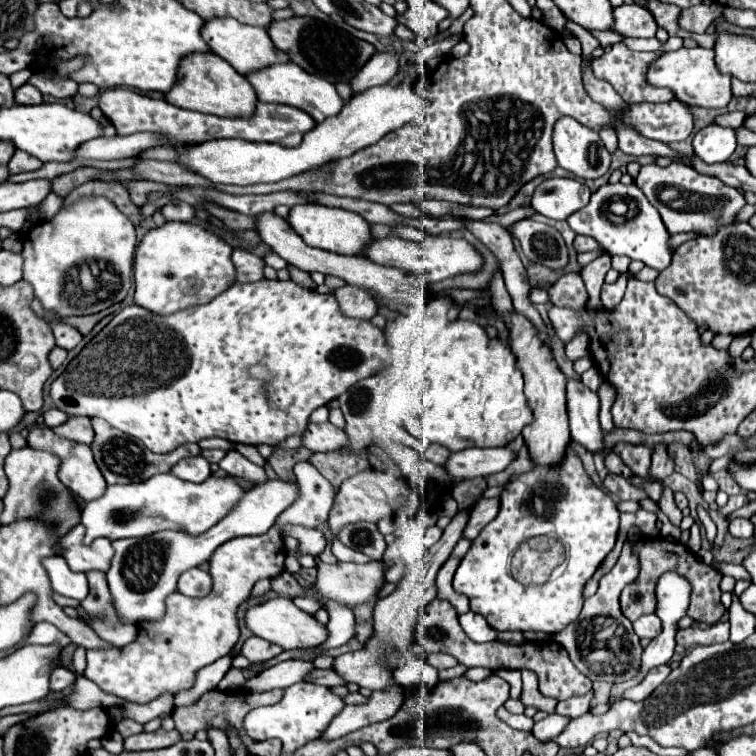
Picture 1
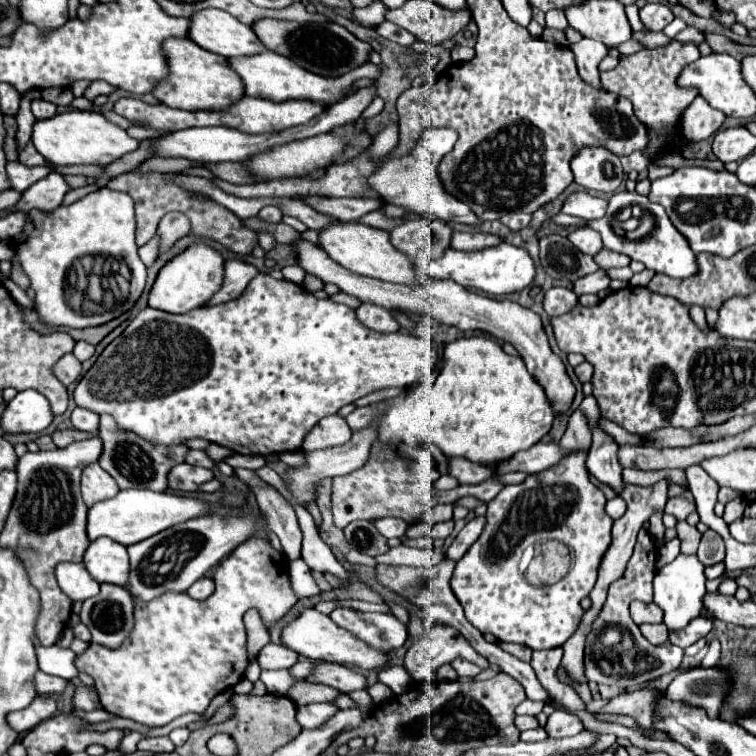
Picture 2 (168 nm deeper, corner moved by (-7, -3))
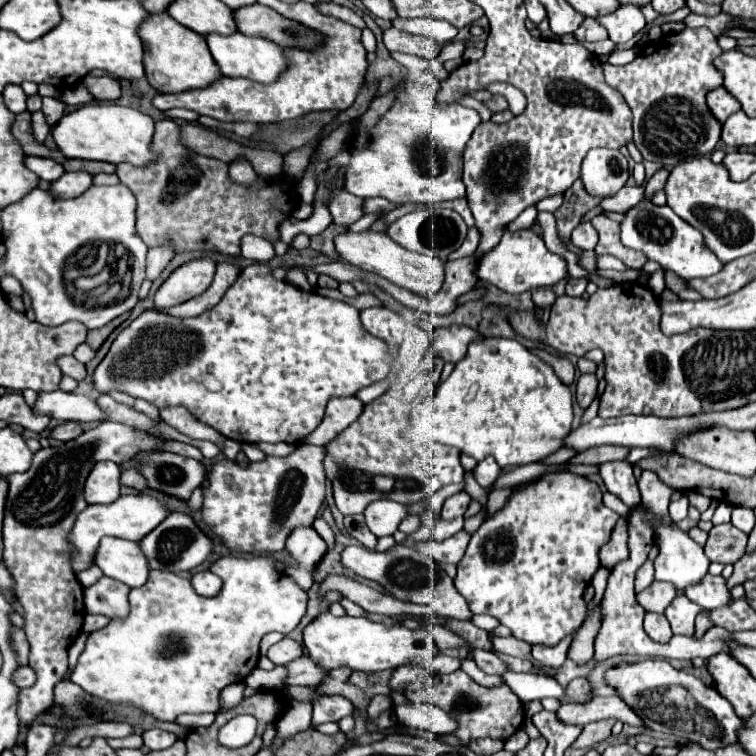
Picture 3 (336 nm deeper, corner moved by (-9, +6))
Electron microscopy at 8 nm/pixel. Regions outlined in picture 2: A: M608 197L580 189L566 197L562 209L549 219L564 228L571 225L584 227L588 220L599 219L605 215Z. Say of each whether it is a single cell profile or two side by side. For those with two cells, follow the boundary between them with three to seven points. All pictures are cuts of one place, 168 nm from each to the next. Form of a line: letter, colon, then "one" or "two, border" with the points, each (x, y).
A: two, border (559, 212), (579, 216), (587, 220)

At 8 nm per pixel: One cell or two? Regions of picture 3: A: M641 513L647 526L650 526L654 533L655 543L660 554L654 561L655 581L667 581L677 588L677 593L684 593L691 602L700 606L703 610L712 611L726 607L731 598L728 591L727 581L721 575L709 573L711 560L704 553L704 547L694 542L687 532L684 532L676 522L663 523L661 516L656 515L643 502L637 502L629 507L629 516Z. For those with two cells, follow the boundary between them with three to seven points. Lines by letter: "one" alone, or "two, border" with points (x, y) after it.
A: two, border (708, 573), (701, 580), (694, 584), (689, 584), (683, 592)

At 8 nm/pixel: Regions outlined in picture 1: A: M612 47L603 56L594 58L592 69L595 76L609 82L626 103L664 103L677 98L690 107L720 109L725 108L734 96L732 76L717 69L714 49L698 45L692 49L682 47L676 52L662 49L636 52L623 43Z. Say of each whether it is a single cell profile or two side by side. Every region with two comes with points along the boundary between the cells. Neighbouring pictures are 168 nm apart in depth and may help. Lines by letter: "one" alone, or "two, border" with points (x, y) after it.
A: two, border (664, 53), (649, 67), (646, 78), (652, 84), (667, 87), (674, 97)

